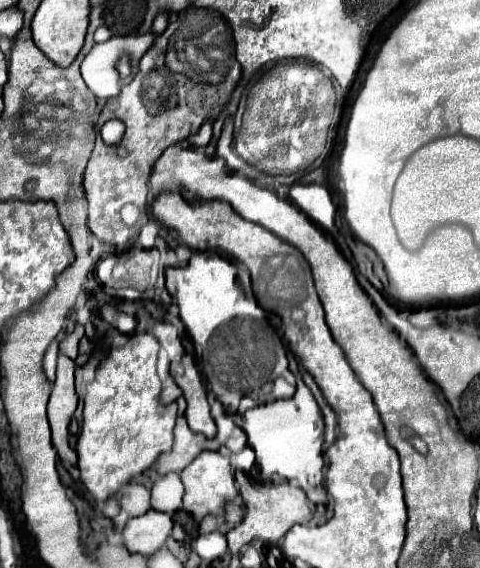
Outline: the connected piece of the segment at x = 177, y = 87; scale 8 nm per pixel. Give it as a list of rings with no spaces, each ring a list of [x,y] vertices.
[[[175,22],[170,23],[166,30],[156,37],[153,46],[141,58],[139,74],[131,80],[137,86],[133,88],[127,86],[125,98],[119,96],[111,100],[111,104],[107,100],[97,120],[97,128],[109,118],[119,118],[127,126],[125,136],[117,146],[99,146],[103,142],[101,138],[97,138],[93,154],[83,174],[83,188],[87,194],[87,202],[89,202],[89,230],[97,240],[107,242],[113,248],[117,248],[117,252],[127,252],[135,238],[135,230],[127,228],[121,220],[123,204],[137,206],[139,224],[147,224],[149,220],[149,210],[147,210],[149,178],[151,178],[155,160],[169,146],[177,142],[185,142],[189,136],[197,134],[205,122],[215,122],[221,110],[229,104],[231,94],[241,80],[241,68],[237,62],[231,66],[225,80],[217,84],[215,92],[209,92],[209,88],[201,88],[201,84],[191,84],[191,80],[187,80],[185,76],[171,76],[171,70],[165,66],[165,52],[176,27]]]

